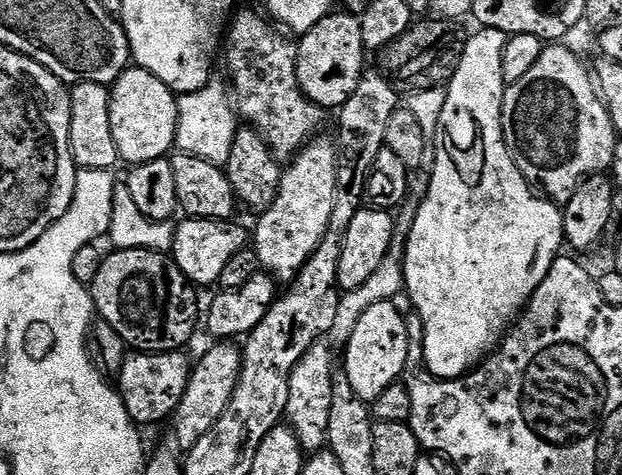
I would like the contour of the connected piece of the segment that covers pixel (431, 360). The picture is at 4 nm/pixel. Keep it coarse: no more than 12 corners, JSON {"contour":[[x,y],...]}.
{"contour":[[507,36],[464,40],[406,241],[425,366],[460,379],[562,254],[503,137]]}

